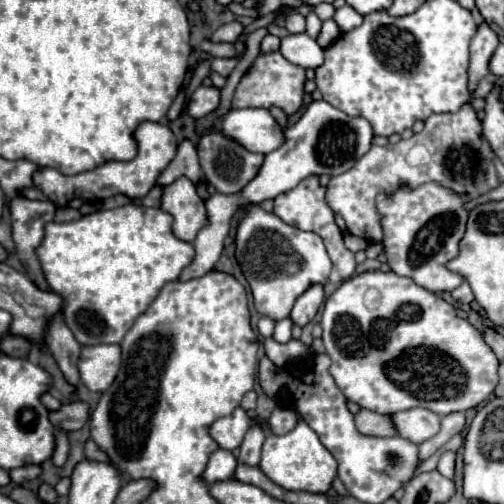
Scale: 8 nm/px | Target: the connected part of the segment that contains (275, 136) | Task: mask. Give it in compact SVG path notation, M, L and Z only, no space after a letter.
M230 109L220 125L222 135L252 153L268 155L282 145L284 133L266 109Z

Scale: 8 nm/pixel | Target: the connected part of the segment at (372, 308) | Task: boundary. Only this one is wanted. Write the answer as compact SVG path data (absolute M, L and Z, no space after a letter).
M392 271L360 273L344 281L326 301L322 311L322 341L332 359L330 375L348 401L376 413L396 413L404 409L424 407L436 415L468 411L480 405L498 383L498 359L484 343L482 333L466 319L456 315L456 309L432 291L418 287L412 279Z

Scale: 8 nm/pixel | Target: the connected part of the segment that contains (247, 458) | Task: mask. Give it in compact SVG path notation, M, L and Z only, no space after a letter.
M252 427L242 445L240 445L240 455L238 455L238 463L244 463L244 465L250 465L250 467L256 467L260 463L260 449L262 449L262 443L264 443L266 435L260 427Z

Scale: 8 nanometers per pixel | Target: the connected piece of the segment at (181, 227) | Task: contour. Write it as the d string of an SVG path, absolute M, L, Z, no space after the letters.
M178 177L164 187L160 207L174 217L172 233L182 241L194 241L196 233L208 223L204 201L188 177Z

